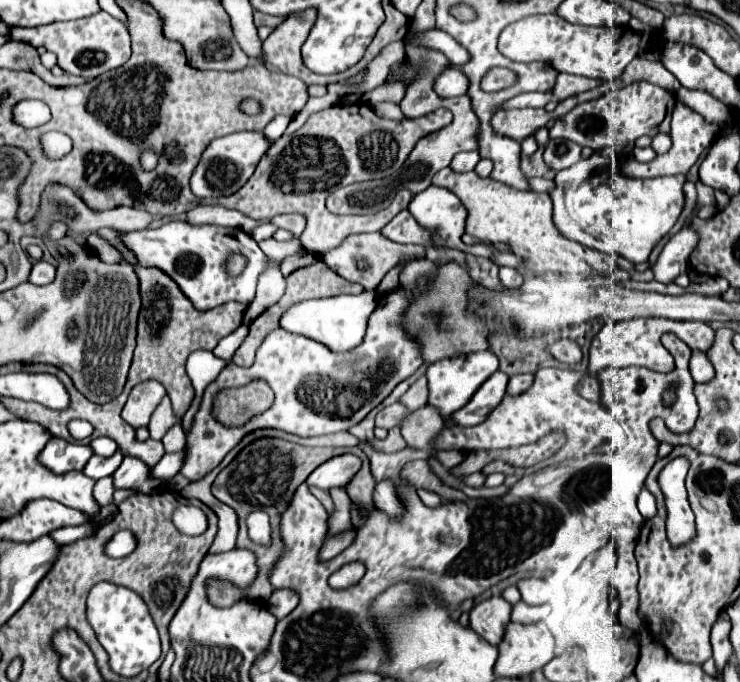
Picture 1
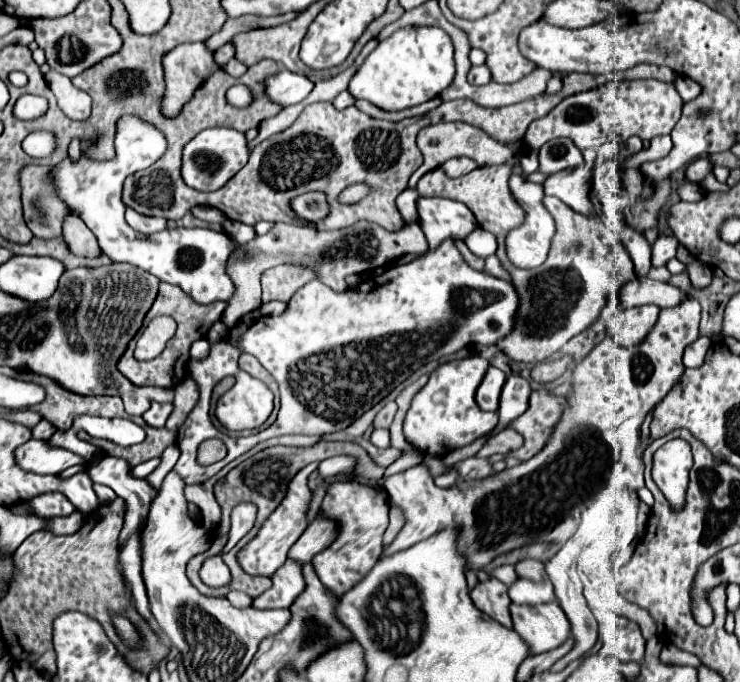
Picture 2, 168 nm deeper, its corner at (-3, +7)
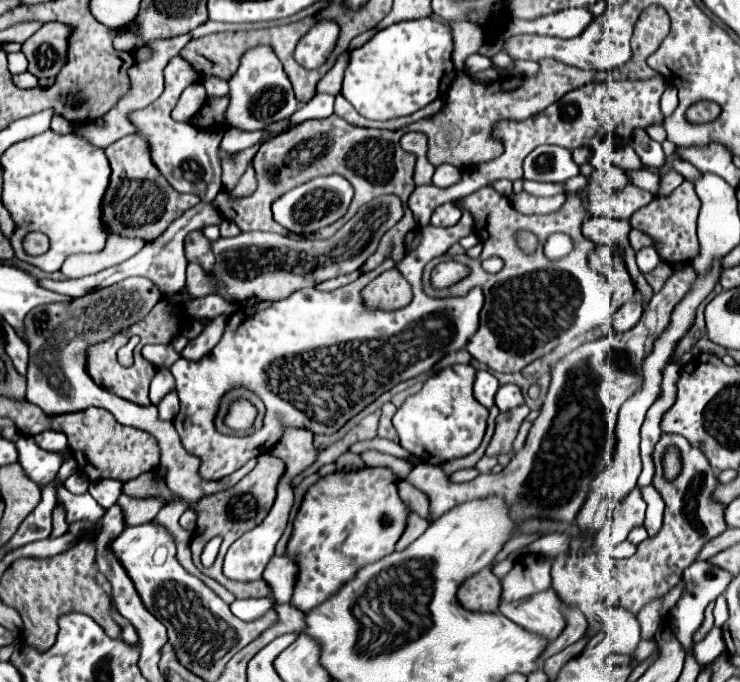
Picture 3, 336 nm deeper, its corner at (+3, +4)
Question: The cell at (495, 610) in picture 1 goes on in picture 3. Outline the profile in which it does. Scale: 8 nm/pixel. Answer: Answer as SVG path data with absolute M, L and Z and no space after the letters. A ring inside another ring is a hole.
M483 568L459 586L457 600L473 612L497 612L501 604L501 582L491 568Z

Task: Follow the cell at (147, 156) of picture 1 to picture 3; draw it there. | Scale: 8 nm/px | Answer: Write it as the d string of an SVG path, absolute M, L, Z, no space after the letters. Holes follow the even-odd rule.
M73 124L73 132L71 134L57 134L51 128L15 142L11 148L7 148L1 156L1 166L3 166L3 206L9 210L11 220L15 222L15 232L11 234L9 242L15 250L15 256L23 262L29 262L33 266L37 266L43 272L57 272L61 268L61 264L65 262L67 256L71 254L79 254L79 252L99 252L105 246L107 240L107 228L101 222L101 198L109 186L109 162L107 156L101 148L89 144L83 136L77 134L79 128L83 128L83 124ZM39 230L43 234L47 234L47 238L51 240L51 248L49 254L43 256L27 256L21 250L21 240L25 238L25 234Z

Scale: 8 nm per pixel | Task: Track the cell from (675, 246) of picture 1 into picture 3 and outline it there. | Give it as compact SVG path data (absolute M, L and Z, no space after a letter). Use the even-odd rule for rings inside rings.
M647 246L647 248L641 248L635 252L635 260L637 260L637 266L639 270L645 274L645 272L651 272L661 260L659 260L659 254L655 252L653 246Z

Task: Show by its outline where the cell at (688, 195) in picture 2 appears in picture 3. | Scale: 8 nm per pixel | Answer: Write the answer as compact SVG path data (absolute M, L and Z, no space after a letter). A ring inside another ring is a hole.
M647 168L625 170L625 176L629 182L633 182L635 186L639 186L643 190L649 190L651 194L657 194L657 190L659 190L659 176Z

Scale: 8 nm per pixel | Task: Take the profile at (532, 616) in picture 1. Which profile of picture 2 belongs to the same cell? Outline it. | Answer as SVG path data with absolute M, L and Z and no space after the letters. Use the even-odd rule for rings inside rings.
M517 579L509 587L509 597L517 605L539 605L539 603L549 603L557 599L553 585L549 581L531 583L527 579Z

